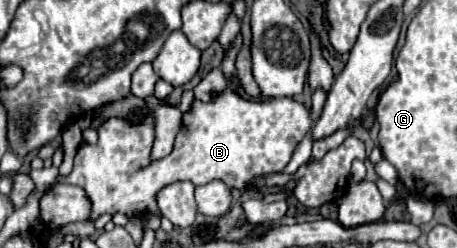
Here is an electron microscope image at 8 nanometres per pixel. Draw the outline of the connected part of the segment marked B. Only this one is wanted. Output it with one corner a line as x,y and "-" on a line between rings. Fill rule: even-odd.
226,90
210,104
196,100
194,108
182,116
182,130
178,132
172,154
154,162
150,162
154,118
148,116
142,124
110,118
98,128
96,146
82,144
78,148
72,174
66,178
60,176
60,182
76,184
88,192
92,200
92,218
104,212
158,214
156,192
176,180
190,180
196,184
222,180
230,188
244,188
258,174
280,172
310,126
310,110
302,102
292,98
244,100
232,90

